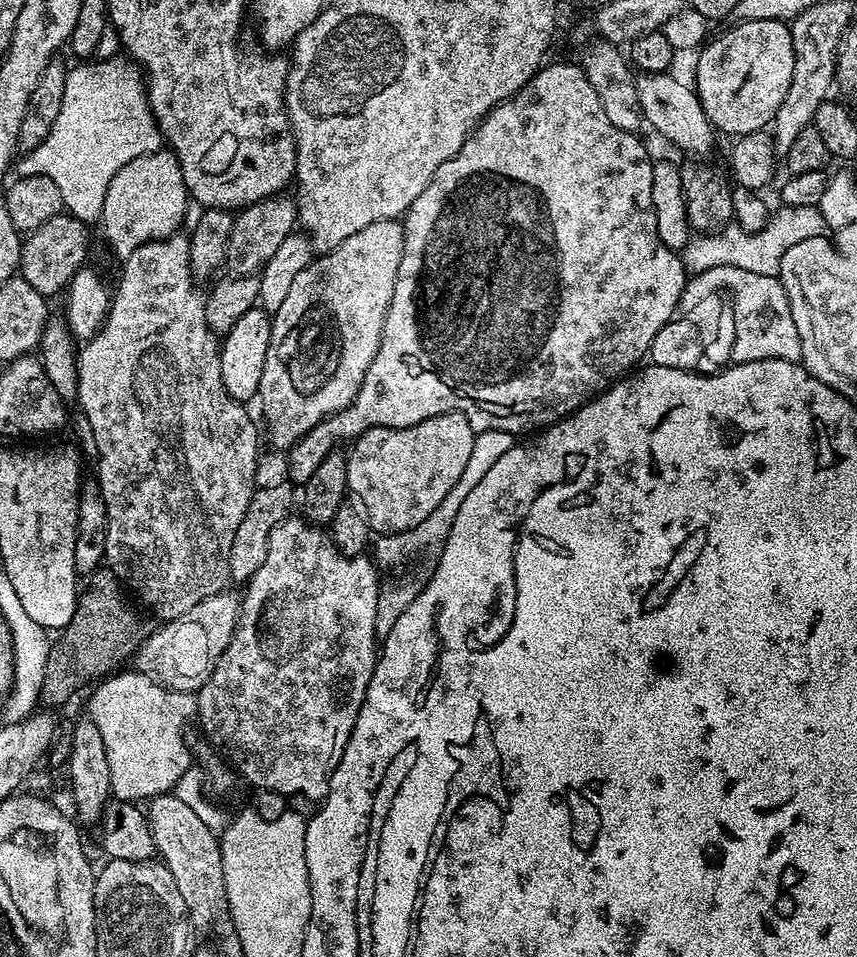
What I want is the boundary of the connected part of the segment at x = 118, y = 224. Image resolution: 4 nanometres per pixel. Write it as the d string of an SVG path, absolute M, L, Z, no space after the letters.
M150 152L126 162L126 166L114 174L106 190L104 208L100 211L104 236L108 239L113 254L117 256L117 261L130 258L130 254L134 254L134 250L146 242L173 235L179 229L176 227L184 220L188 204L190 205L188 187L182 178L175 152Z

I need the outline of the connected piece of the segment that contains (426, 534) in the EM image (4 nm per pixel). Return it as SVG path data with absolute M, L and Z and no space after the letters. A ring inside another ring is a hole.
M486 430L475 433L474 450L470 450L470 459L466 462L466 470L462 470L462 478L458 478L458 482L454 482L450 494L446 494L446 498L442 498L442 502L438 502L438 510L433 510L426 519L418 522L418 526L414 526L410 530L381 535L377 539L380 541L376 544L377 557L375 556L375 559L381 565L383 565L382 563L400 564L403 560L410 559L415 552L422 551L423 548L434 547L433 549L435 549L437 546L443 545L445 538L448 537L454 526L454 518L458 514L462 502L466 502L470 490L474 490L474 486L478 486L478 482L482 482L486 470L490 470L490 466L494 466L494 462L498 462L498 458L502 458L502 454L506 454L506 450L510 450L512 447L514 447L514 436L511 432Z

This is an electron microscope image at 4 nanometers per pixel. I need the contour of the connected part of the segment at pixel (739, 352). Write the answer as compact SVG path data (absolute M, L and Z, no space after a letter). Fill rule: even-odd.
M714 266L705 272L697 272L684 285L688 300L696 292L712 292L712 288L732 288L736 292L736 320L740 320L738 334L732 339L732 364L762 362L763 360L800 360L802 338L798 338L798 326L794 326L794 314L790 314L790 298L777 277L752 274L738 266Z

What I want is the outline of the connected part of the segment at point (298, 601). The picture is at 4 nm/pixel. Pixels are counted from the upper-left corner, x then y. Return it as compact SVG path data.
M303 518L283 520L281 524L274 526L274 530L270 530L266 562L262 562L262 566L258 566L256 573L246 582L240 598L240 617L236 620L236 629L222 658L218 658L218 666L214 666L214 672L194 696L195 715L204 727L209 742L233 764L231 767L241 777L244 775L256 788L265 788L266 791L277 792L280 796L305 796L308 800L316 800L315 802L323 801L328 794L332 772L342 758L342 750L346 750L346 742L354 730L354 722L366 698L366 690L370 686L370 678L374 674L378 659L376 607L382 584L376 581L377 565L371 559L368 561L366 557L364 554L344 556L323 527L309 523Z

